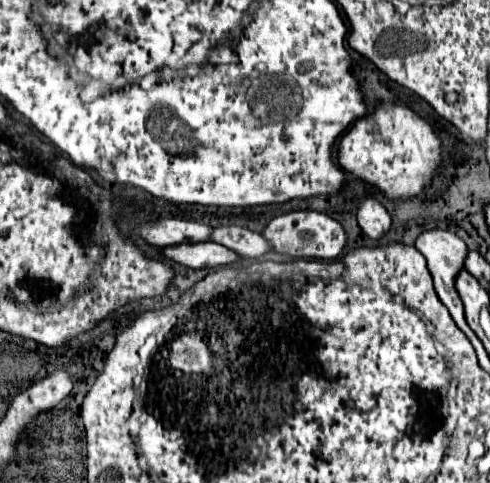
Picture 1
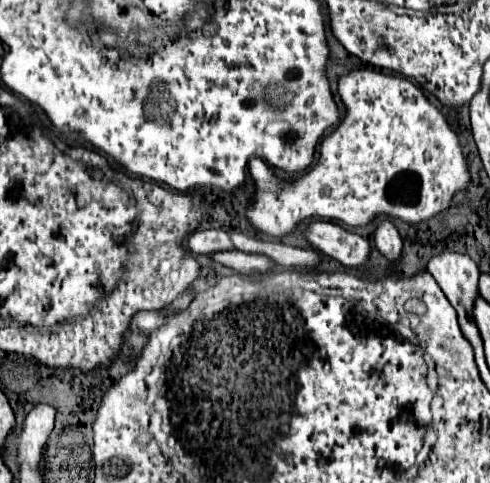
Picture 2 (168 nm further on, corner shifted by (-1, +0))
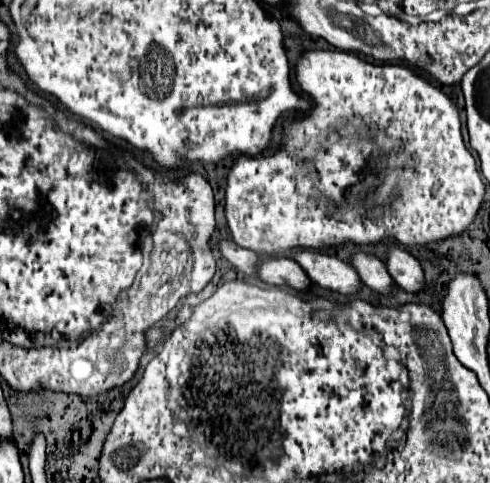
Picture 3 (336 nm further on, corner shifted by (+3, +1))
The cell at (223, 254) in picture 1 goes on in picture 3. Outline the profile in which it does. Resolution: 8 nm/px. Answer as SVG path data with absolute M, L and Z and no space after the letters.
M263 259L259 267L259 279L269 285L285 285L295 291L307 291L311 287L311 279L301 269L301 265L293 259Z

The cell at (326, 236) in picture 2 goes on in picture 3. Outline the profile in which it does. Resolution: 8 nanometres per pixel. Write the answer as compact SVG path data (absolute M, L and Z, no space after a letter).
M357 253L357 255L351 257L351 265L357 269L361 281L367 287L371 287L373 291L377 291L381 295L391 295L393 293L395 281L377 257L367 255L367 253Z

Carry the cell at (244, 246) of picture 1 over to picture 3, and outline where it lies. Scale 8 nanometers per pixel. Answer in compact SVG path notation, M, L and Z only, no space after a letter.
M301 251L295 255L295 261L305 269L311 281L321 285L323 289L337 291L341 295L357 295L361 289L359 273L335 255L319 251Z

